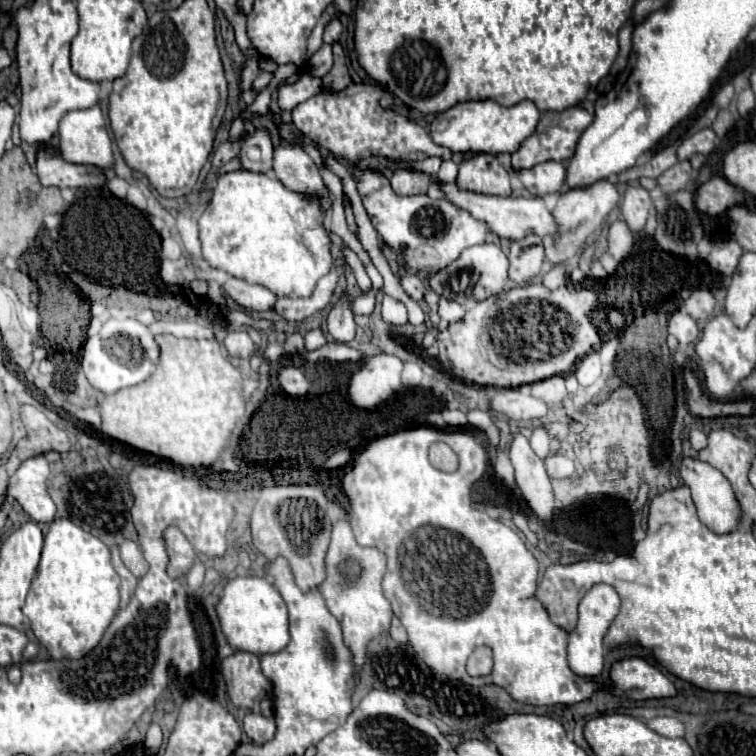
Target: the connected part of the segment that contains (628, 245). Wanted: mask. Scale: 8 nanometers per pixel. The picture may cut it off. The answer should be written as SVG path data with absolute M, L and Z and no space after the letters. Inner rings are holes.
M614 221L608 233L608 251L616 261L622 261L634 247L634 233L628 229L624 221Z

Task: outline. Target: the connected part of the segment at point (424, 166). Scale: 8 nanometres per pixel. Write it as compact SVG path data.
M428 157L424 161L411 161L409 165L417 170L426 172L432 176L437 175L443 160L439 157Z

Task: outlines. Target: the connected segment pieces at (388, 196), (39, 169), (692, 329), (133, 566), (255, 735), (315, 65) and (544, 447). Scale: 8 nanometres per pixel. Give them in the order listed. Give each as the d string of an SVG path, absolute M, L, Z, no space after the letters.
M356 169L358 191L366 213L380 233L384 243L392 247L410 269L420 273L434 273L458 259L458 255L474 245L486 241L486 223L474 219L468 211L458 209L446 199L430 199L428 195L400 197L392 191L390 181L380 171L360 171Z
M50 145L42 147L36 155L36 175L42 185L54 187L102 187L106 177L100 167L74 165L62 159L62 153Z
M676 311L668 323L668 333L674 335L680 343L696 343L702 333L696 319L692 319L686 311Z
M124 541L124 543L120 545L120 555L122 555L124 565L126 565L136 577L146 575L148 563L146 563L146 559L144 559L144 555L142 555L142 547L140 547L138 543L134 543L134 541Z
M252 711L244 717L244 731L252 739L252 743L264 745L266 741L270 741L274 737L276 723L272 717L264 717L262 713Z
M322 45L312 57L310 57L310 69L308 73L314 77L324 77L332 67L332 47L330 45Z
M536 427L534 433L532 433L532 437L530 437L530 445L532 445L532 451L534 451L540 459L544 459L548 451L556 451L561 443L550 442L550 437L548 437L546 429L544 429L544 427Z

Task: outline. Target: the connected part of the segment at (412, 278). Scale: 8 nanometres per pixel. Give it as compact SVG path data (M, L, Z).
M404 271L402 277L400 277L400 283L402 283L402 289L414 297L414 299L422 299L424 297L424 283L422 279L416 275L416 273L410 273L410 271Z

